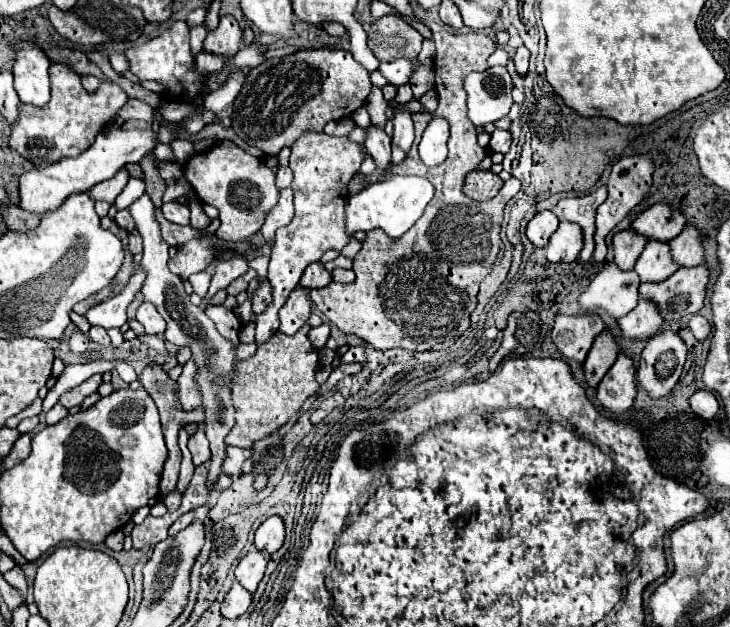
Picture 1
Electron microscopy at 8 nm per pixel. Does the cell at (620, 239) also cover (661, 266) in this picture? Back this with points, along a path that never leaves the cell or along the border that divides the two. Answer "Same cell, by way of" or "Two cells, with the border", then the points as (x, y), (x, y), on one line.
Two cells, with the border (632, 271), (635, 262), (639, 259), (639, 256), (641, 255), (641, 252), (643, 252), (643, 250), (645, 249), (645, 246), (647, 245), (648, 241)

